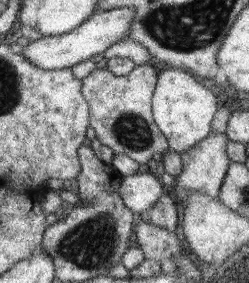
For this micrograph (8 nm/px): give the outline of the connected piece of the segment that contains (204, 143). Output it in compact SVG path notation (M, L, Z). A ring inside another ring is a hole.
M208 133L206 138L179 153L182 168L178 176L174 177L174 193L183 207L190 191L217 198L231 161L224 151L226 142L228 137L224 133Z

